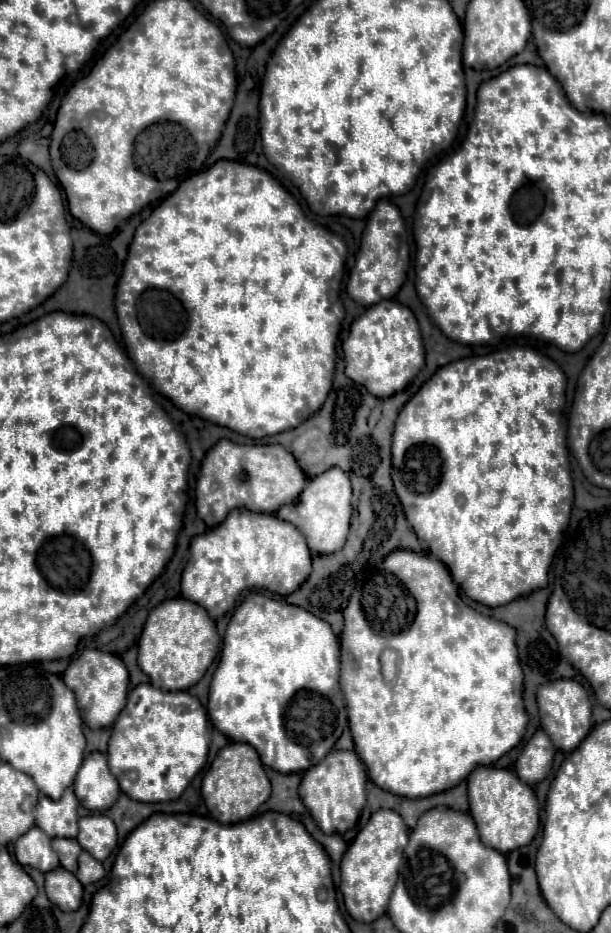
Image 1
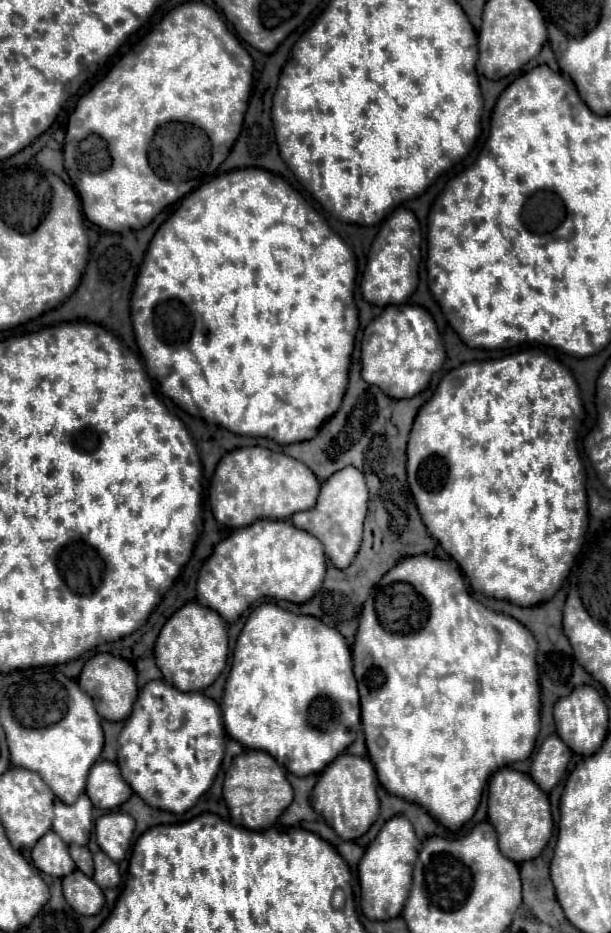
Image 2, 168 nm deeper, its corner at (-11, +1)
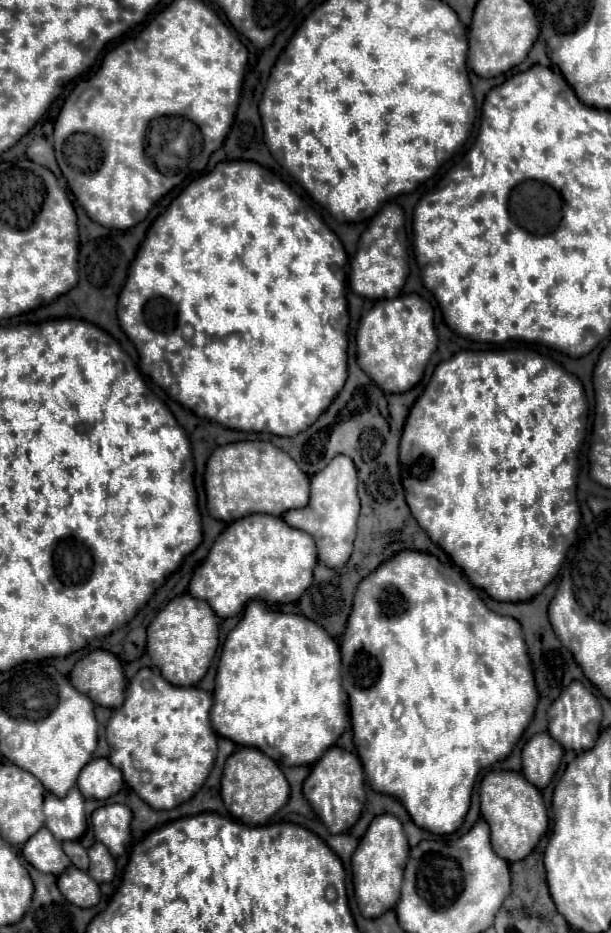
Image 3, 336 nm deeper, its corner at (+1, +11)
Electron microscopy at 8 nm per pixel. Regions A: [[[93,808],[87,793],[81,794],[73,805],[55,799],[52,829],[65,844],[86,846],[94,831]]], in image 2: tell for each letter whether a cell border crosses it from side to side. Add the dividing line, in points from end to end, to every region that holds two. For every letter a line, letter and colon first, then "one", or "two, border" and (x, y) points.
A: one

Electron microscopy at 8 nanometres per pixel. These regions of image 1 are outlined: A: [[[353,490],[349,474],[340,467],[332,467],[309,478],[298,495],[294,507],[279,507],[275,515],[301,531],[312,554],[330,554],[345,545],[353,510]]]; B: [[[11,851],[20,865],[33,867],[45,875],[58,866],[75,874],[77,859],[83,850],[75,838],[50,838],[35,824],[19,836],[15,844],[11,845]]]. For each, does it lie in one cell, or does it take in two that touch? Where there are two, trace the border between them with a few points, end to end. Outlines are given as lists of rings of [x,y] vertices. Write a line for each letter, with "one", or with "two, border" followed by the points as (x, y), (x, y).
A: one
B: two, border (51, 838), (50, 846), (57, 855), (59, 865)

